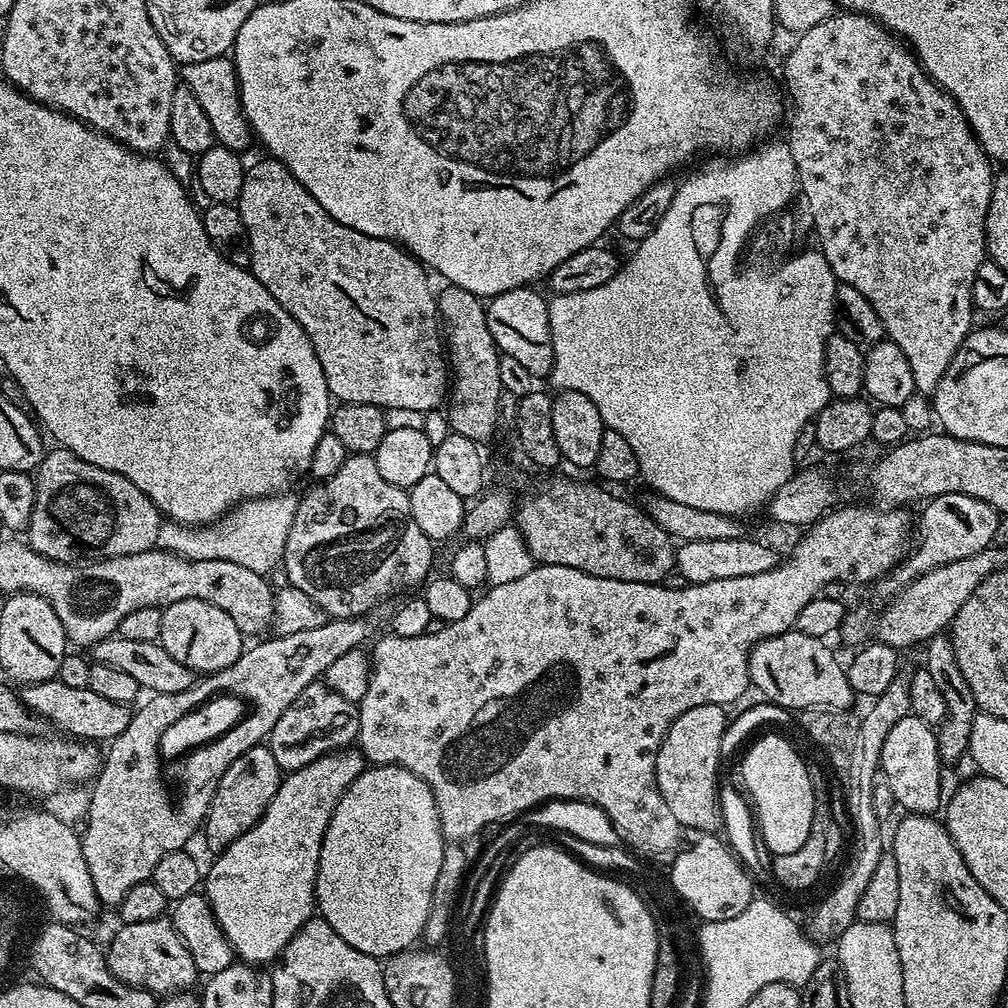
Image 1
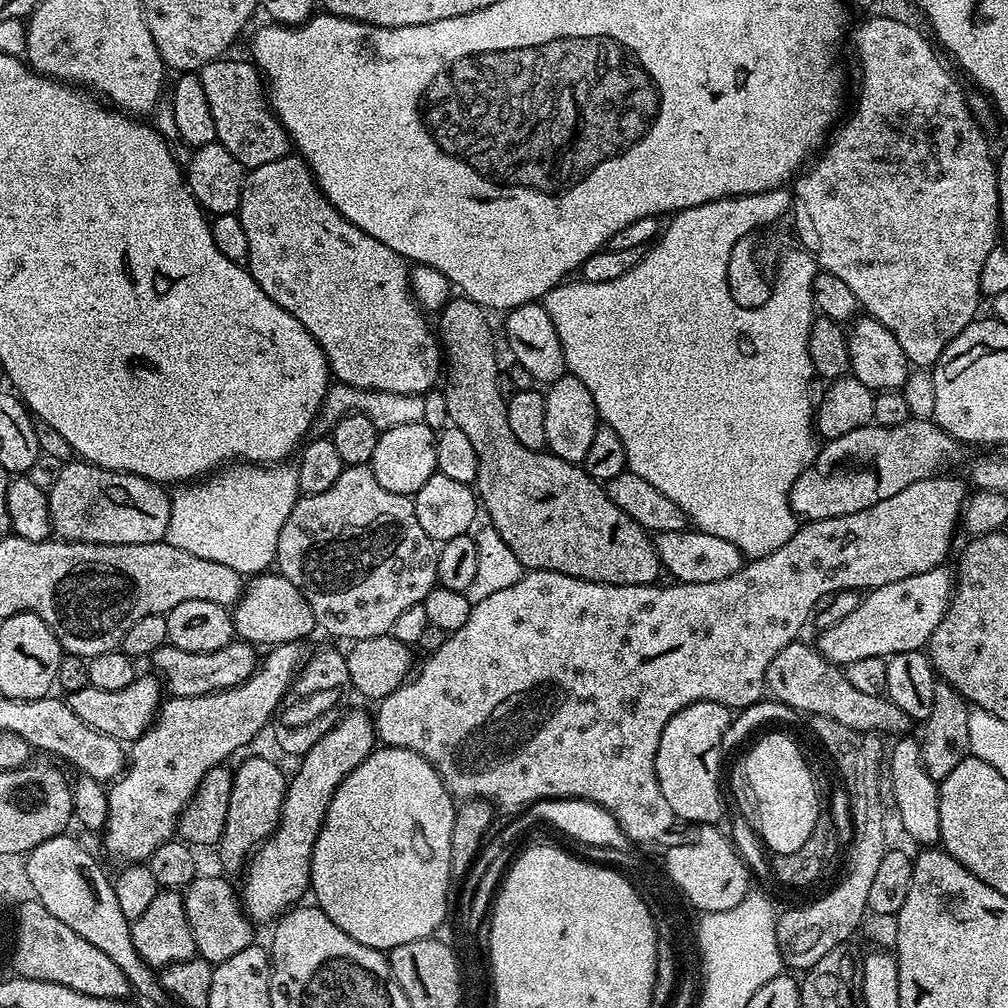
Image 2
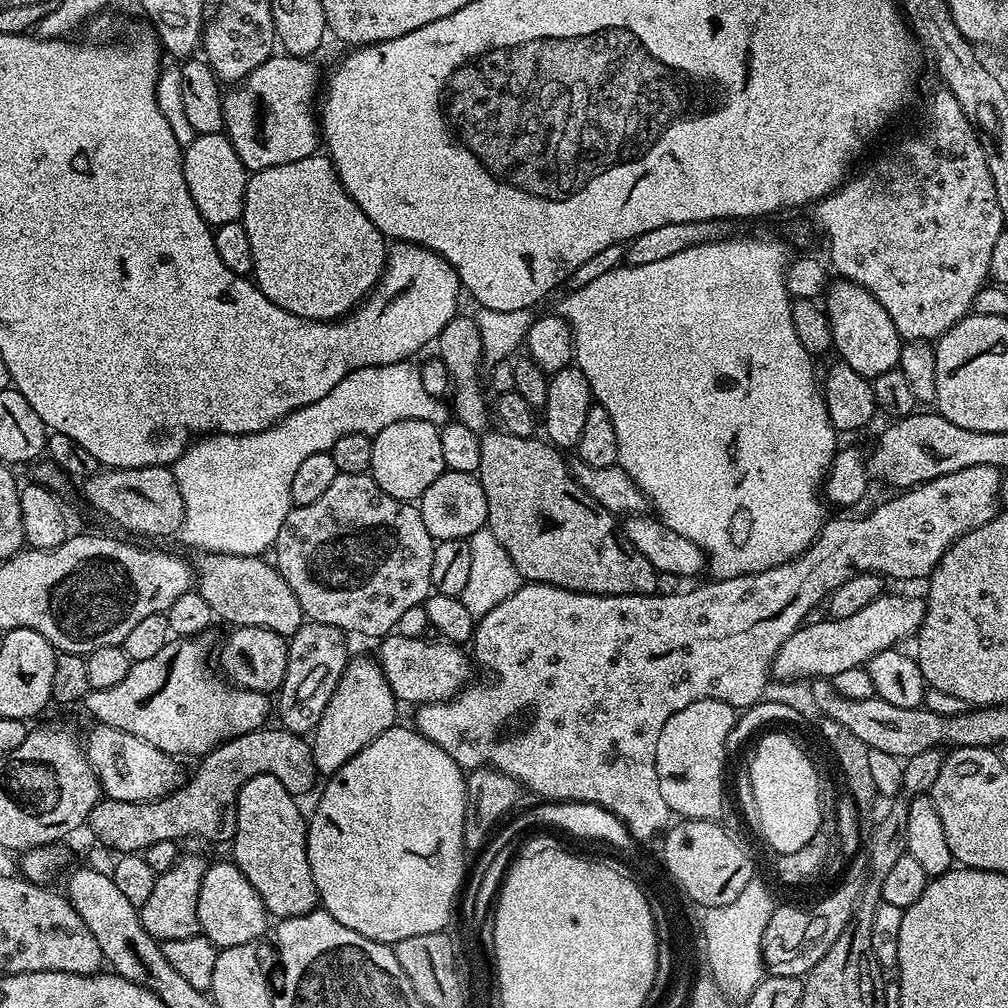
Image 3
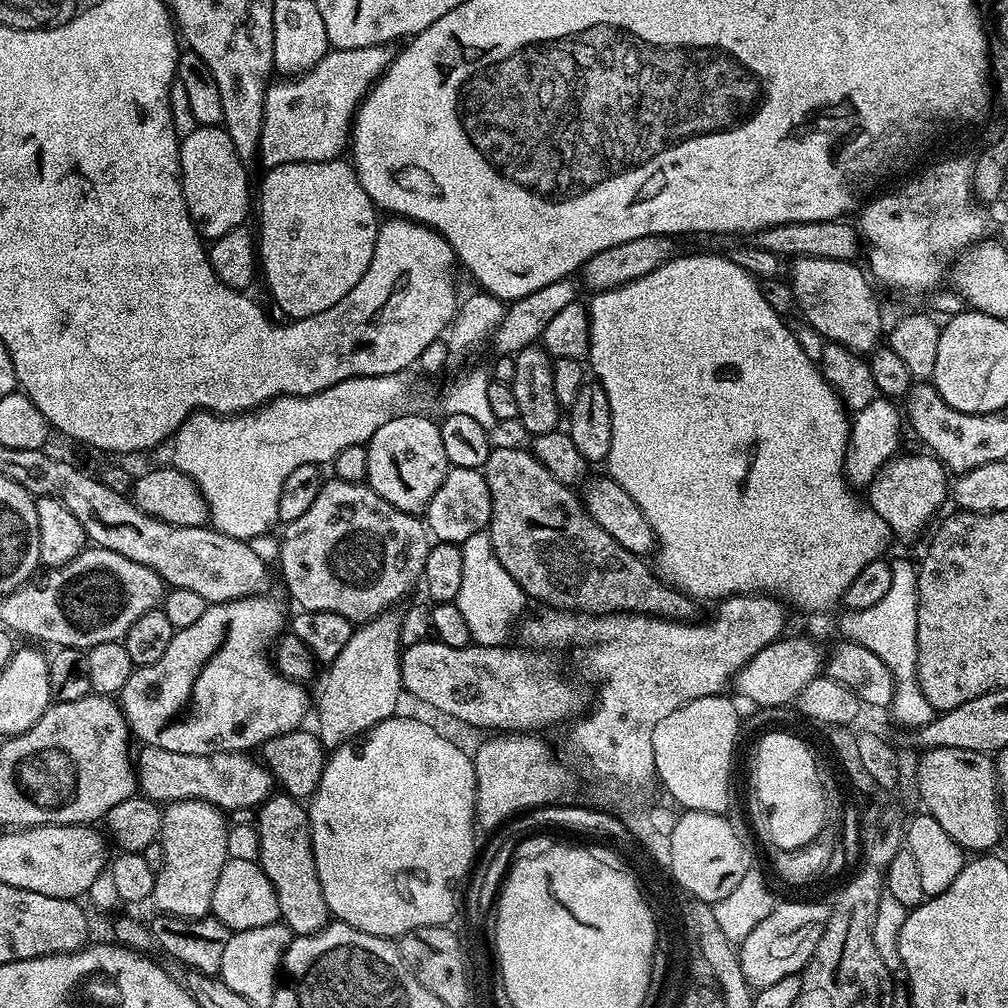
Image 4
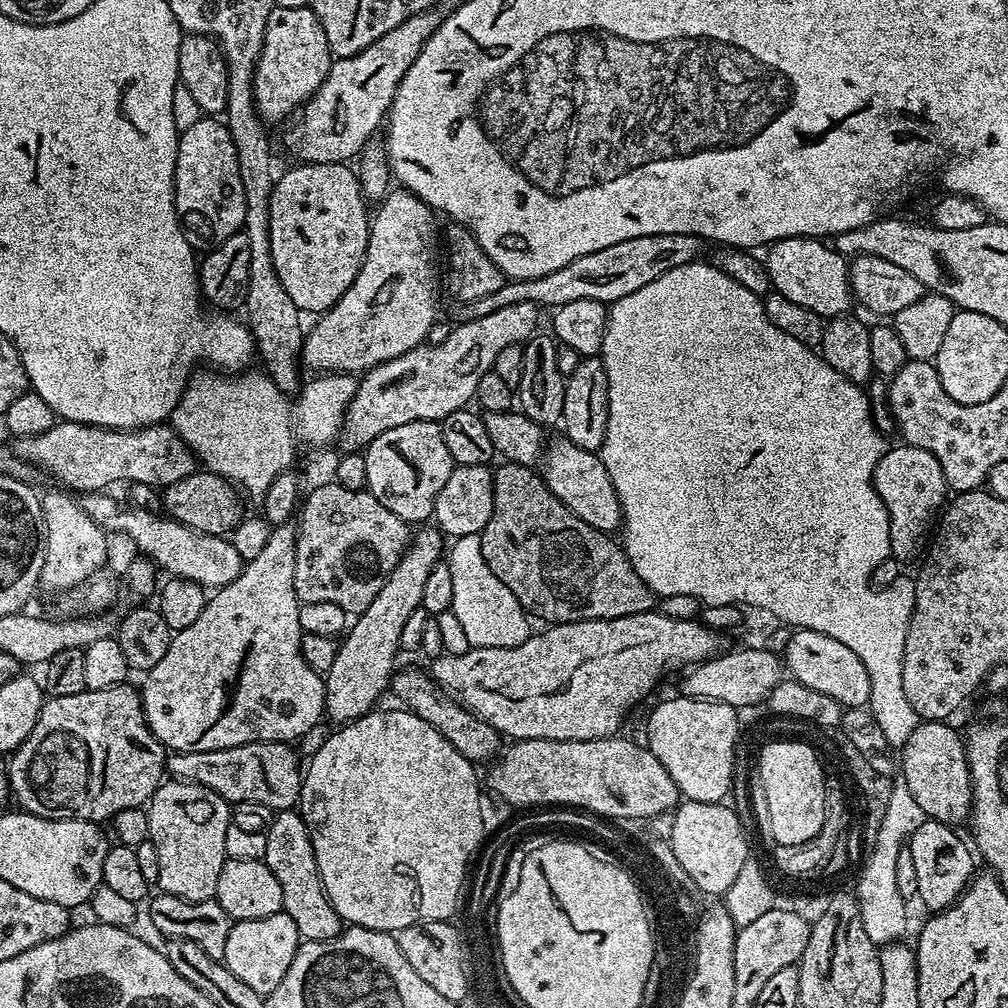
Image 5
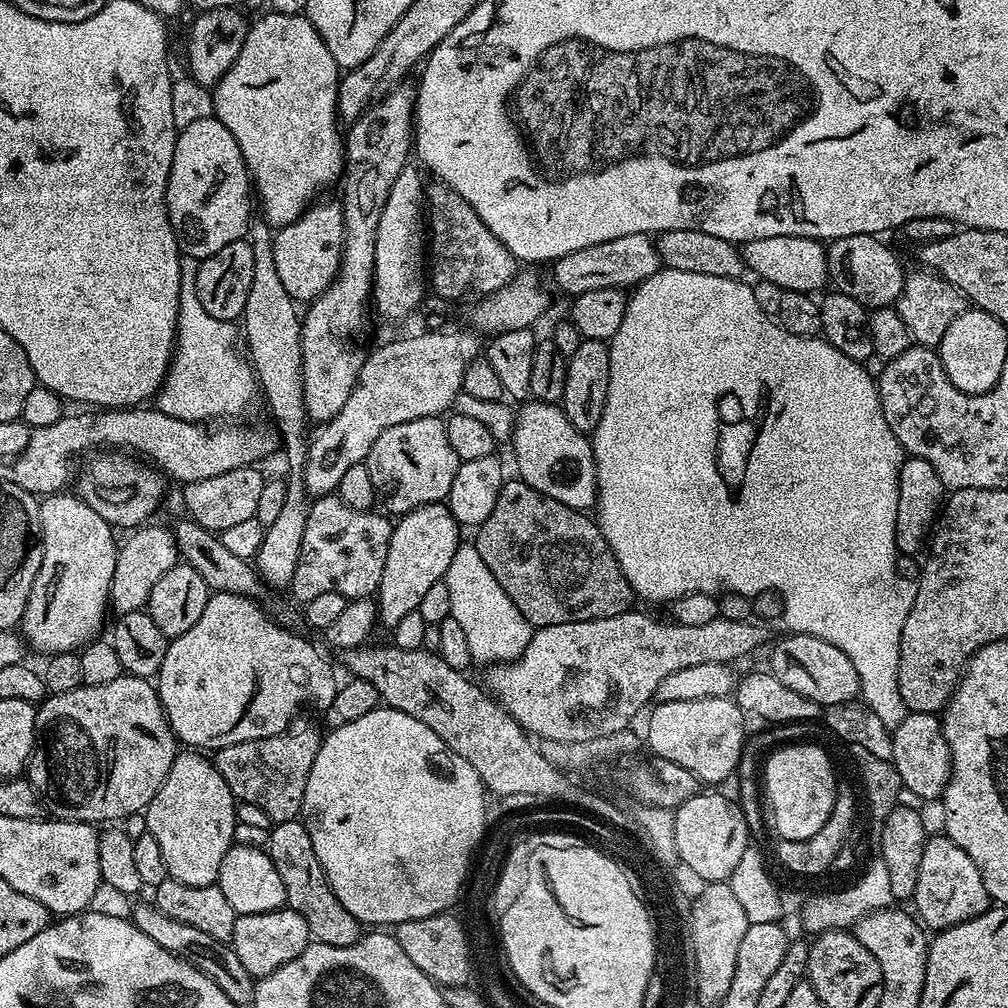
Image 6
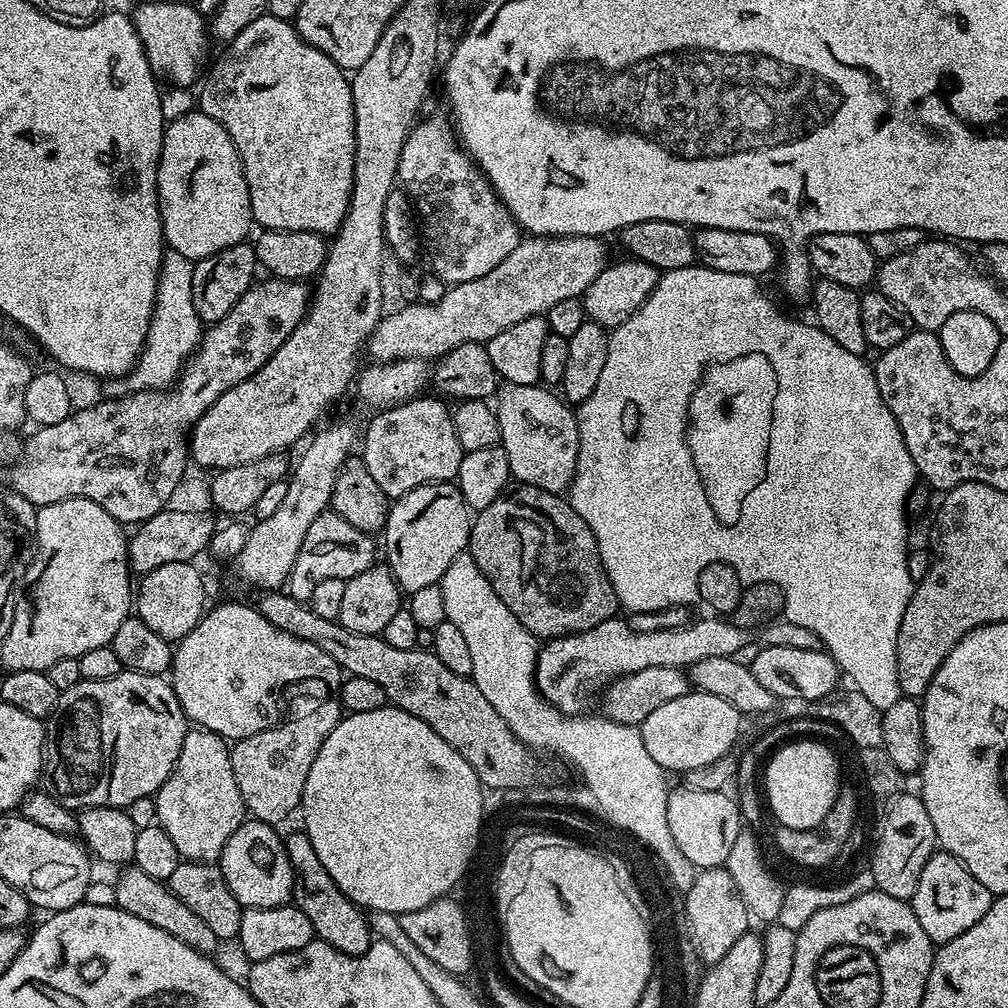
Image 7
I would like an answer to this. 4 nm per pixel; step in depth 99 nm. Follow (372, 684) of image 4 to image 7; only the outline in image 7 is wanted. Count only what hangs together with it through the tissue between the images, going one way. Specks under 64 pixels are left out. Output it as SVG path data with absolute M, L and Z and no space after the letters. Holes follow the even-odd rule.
M452 482L423 484L389 507L382 533L382 556L388 559L386 567L392 571L401 593L410 594L440 583L446 566L466 551L473 519L460 489Z

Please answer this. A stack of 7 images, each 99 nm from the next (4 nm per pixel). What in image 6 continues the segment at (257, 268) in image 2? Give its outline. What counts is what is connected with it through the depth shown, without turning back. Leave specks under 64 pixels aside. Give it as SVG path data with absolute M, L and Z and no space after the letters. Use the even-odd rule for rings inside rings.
M313 203L308 211L279 229L272 237L274 267L278 270L278 278L282 278L286 294L290 294L297 302L311 302L321 296L340 269L344 245L344 209L339 203L320 203Z

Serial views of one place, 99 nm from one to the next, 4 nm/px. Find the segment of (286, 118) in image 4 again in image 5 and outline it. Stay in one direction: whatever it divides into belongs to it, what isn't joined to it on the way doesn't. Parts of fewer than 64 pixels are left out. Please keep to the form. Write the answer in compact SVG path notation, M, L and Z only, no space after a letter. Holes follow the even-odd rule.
M436 10L419 12L406 22L394 26L394 30L382 34L378 42L370 42L366 50L362 50L353 56L342 56L333 59L327 78L322 82L318 91L310 97L308 103L303 105L302 111L295 117L296 125L285 134L284 140L288 143L288 148L300 162L310 164L343 164L352 162L364 151L365 144L373 139L376 127L385 123L390 106L394 102L394 94L410 66L414 66L414 58L422 54L422 46L438 30L442 16Z

